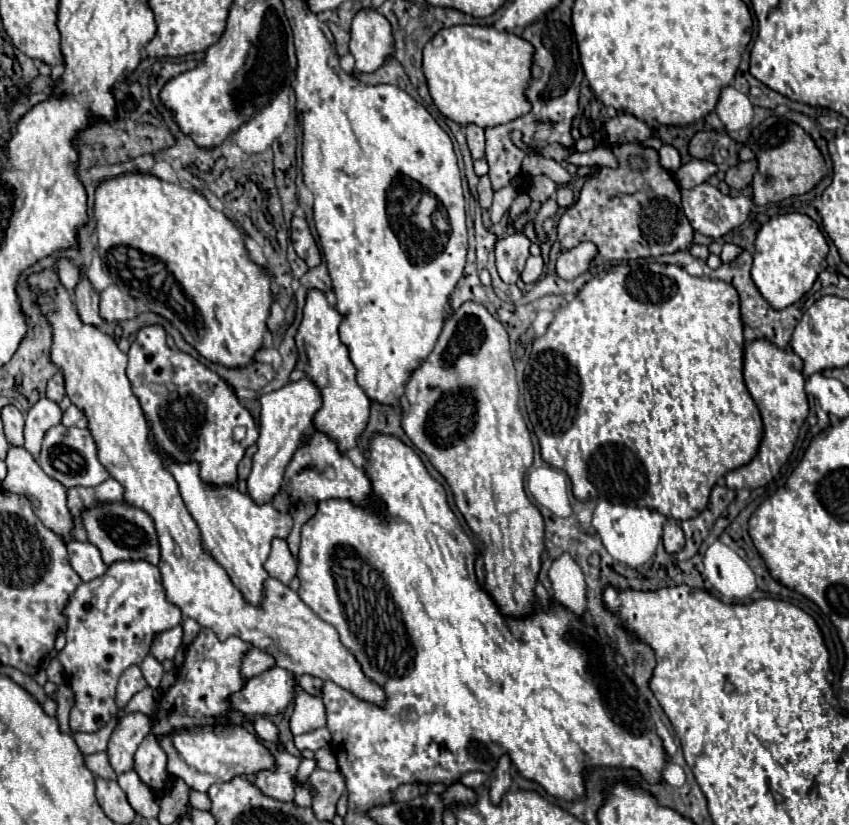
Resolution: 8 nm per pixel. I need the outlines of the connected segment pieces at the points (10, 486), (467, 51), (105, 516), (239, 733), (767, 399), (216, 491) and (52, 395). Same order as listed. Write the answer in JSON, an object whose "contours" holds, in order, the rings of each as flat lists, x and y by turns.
{"contours":[[[11,446,9,448,9,454,7,454,7,478,1,482,1,488,3,490,9,490,9,492,15,492,15,494,23,494,31,500,33,508,35,508,35,514,41,518,41,522,51,528,57,536,63,538,63,542,71,542,75,540,73,538,73,516,67,508,67,490,63,488,63,484,59,484,57,480,51,480,41,468,39,464,33,460,33,456,25,450,25,448,15,448]],[[453,26,443,28,423,50,423,72,429,84,429,94,439,108,439,112,457,124,473,122,481,128,497,126,511,122,529,112,529,104,525,102,525,86,531,76,531,44,523,38,497,32,493,26]],[[99,502,81,510,81,524,87,530,87,542,101,552,101,558,107,566,117,560,147,560,151,564,159,562,159,542,155,538,153,520,135,506,125,502]],[[243,726,189,728,175,732,175,736,165,736,161,744,169,756,169,774,183,778,185,784,197,792,207,792,213,784,229,782,237,776,257,776,263,770,275,770,275,756,265,744,259,742,255,734]],[[755,338,745,344,743,376,745,376,747,390,753,396,763,418,761,448,767,448,771,450,769,454,777,456,777,470,779,470,781,464,793,452,793,444,799,434,799,428,809,414,809,404,803,390,805,378,801,374,801,360,799,356,795,356,795,352,777,348,765,338]],[[165,458,165,464,179,484,185,506,193,508,193,518,201,530,203,546,225,568,235,588,251,606,259,606,265,598,265,580,269,574,263,564,269,558,273,538,287,538,293,526,289,514,275,510,271,504,255,504,251,496,241,494,233,486,207,486,199,478,197,464,177,464]],[[55,374,49,382,47,382,47,398,61,402,65,396,65,380,63,374]]]}

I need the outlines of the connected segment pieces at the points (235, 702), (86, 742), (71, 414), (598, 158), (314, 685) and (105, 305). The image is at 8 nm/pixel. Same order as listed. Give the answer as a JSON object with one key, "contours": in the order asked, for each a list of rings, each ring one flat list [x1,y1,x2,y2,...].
{"contours":[[[273,666,251,678,235,696,231,696,231,706,251,718,277,716,285,712,291,702,295,702,295,688,295,676,289,670]],[[113,716,101,730,97,730,97,732,93,732,93,734,77,734,77,736,75,736,75,742,77,742,79,750,81,750,83,754,95,754,95,752,105,750,105,748,107,748,107,740,109,740,109,736,111,736,115,724,117,724,117,718]],[[69,406,65,412,63,412,63,420,61,420,63,426,77,426,77,428,85,428,87,426,87,420,83,416,83,412,77,408,77,406]],[[599,146,599,148,593,148,591,152,585,152,585,154,575,154,571,156,571,160,567,160,571,164,577,164,577,166,607,166,607,168,617,168,617,158,615,154,605,148,605,146]],[[305,674,300,678,299,683,310,695,315,697,322,696,323,681,321,679]],[[109,286,99,294,101,316,107,322,123,322,137,318,137,302,117,286]]]}

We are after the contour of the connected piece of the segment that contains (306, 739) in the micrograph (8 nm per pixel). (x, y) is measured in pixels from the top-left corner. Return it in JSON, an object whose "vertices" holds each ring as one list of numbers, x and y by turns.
{"vertices":[[320,728,294,737,294,743,299,751,303,751,306,747,312,747,312,751,316,752,321,748,331,747,331,734,327,728]]}

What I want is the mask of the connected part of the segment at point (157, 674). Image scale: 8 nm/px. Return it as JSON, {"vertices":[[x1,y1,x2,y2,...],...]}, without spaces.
{"vertices":[[151,654,143,660,141,672,143,672,143,676,145,676,145,680,147,680,147,684,149,684,151,688,157,688,157,686,159,686,161,676,163,676,163,666,161,666,161,662,155,660]]}

